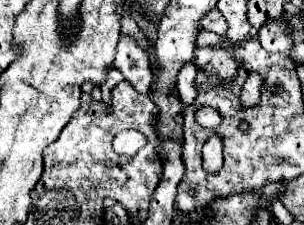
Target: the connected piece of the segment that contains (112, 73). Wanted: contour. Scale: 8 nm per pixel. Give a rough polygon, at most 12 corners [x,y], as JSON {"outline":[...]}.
{"outline":[[114,66],[101,85],[102,101],[111,103],[111,90],[124,80]]}

